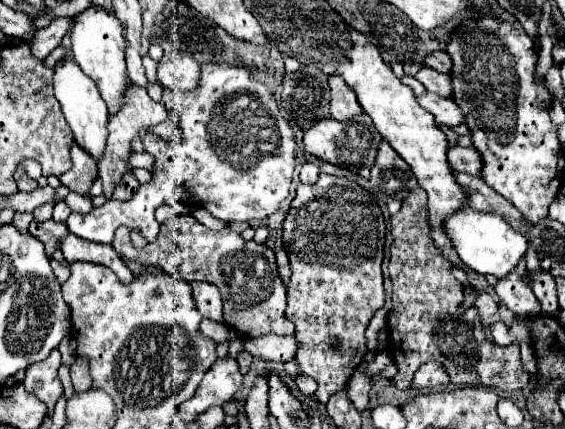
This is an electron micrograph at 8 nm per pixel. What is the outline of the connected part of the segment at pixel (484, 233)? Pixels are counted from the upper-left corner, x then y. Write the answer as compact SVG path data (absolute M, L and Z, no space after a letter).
M467 206L463 212L455 212L445 222L445 230L453 238L453 248L457 250L465 266L483 276L493 274L499 280L505 278L519 264L519 260L525 258L529 246L529 242L519 232L511 230L511 226L503 218L499 218L499 214L479 212L471 206Z

